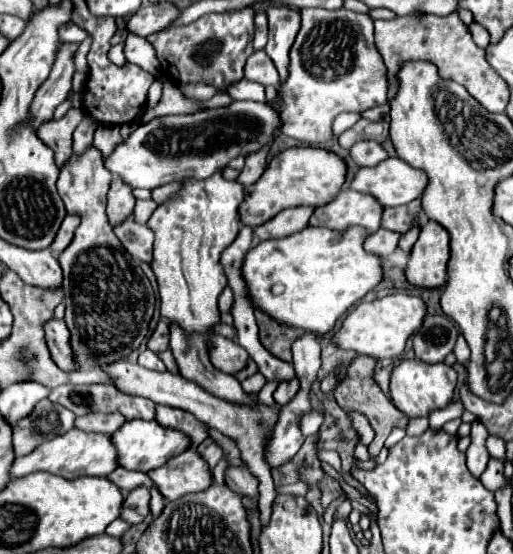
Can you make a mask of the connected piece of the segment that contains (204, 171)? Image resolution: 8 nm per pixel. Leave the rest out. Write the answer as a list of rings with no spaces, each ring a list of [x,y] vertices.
[[[232,102],[226,108],[206,108],[196,114],[184,114],[184,116],[162,116],[152,122],[140,124],[124,142],[120,142],[114,152],[104,160],[106,170],[120,176],[128,186],[132,188],[156,188],[164,186],[168,182],[176,182],[182,178],[208,178],[216,170],[224,168],[232,158],[246,156],[250,152],[260,150],[274,132],[282,126],[282,120],[278,120],[278,114],[264,102]]]

